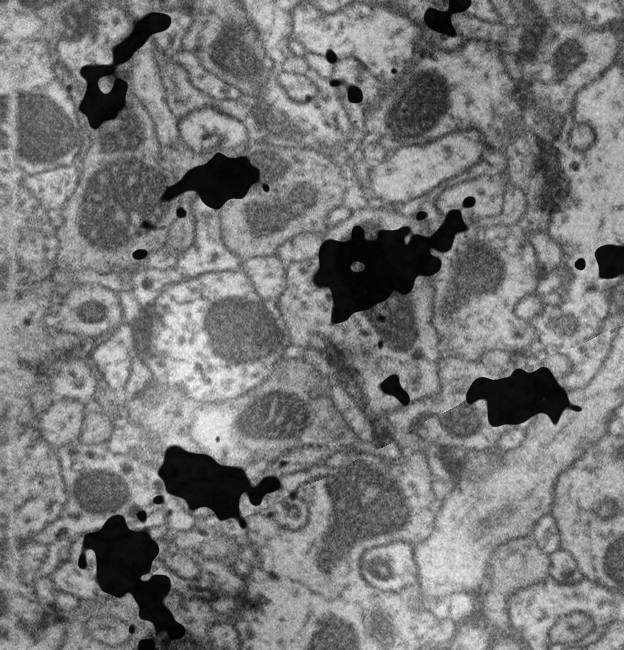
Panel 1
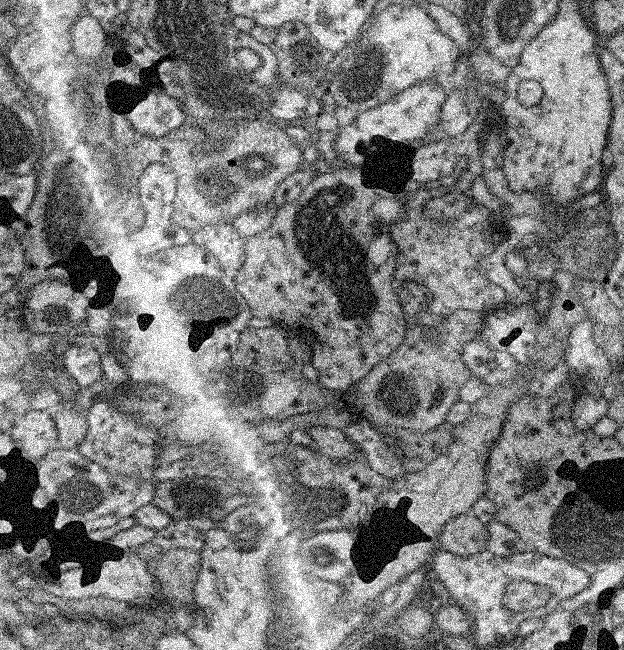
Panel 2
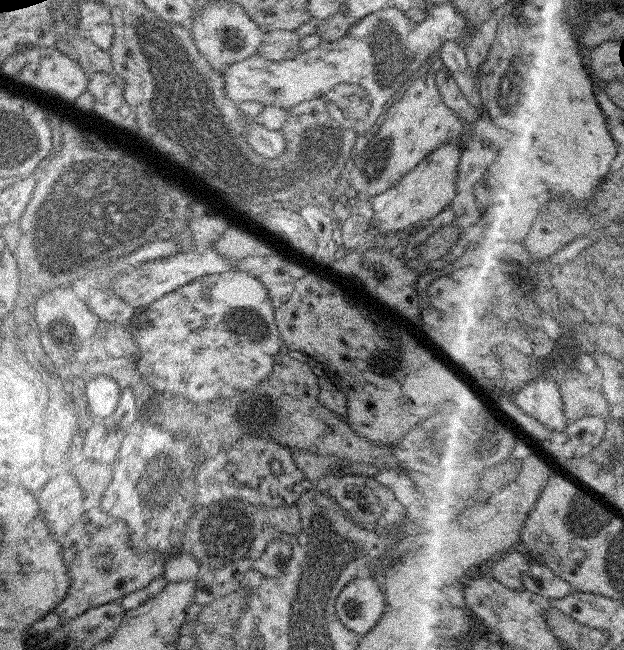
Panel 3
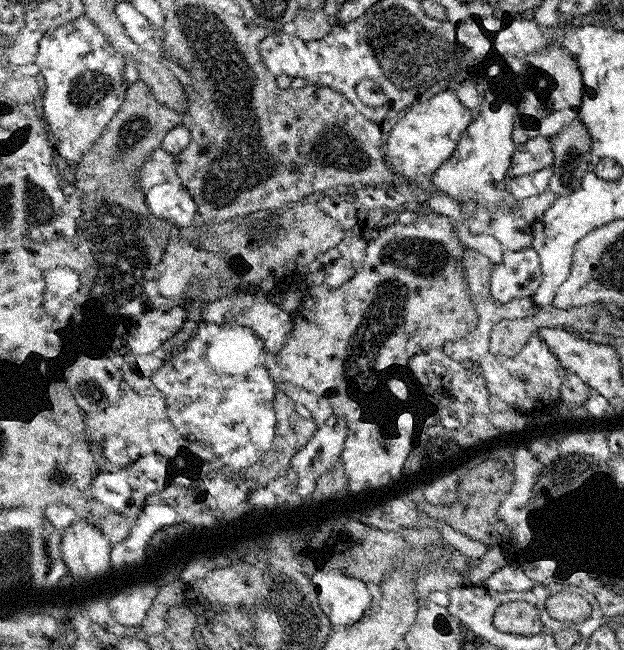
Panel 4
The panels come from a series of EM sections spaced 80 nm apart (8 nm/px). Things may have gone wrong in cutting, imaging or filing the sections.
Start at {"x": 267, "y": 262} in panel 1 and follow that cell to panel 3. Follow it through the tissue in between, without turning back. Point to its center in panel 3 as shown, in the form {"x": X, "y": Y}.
{"x": 273, "y": 270}

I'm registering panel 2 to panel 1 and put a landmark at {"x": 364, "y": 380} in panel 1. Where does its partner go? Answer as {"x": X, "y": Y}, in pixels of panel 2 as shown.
{"x": 327, "y": 347}

